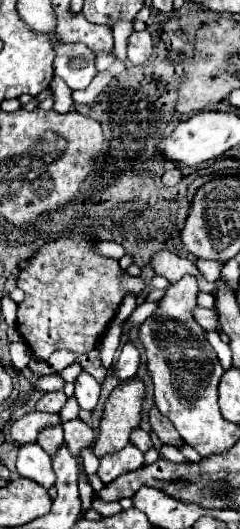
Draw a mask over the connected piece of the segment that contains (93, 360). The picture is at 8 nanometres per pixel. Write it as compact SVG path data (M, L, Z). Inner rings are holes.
M99 339L99 343L95 345L95 349L91 349L89 353L85 353L85 355L81 355L81 357L73 357L73 363L79 361L81 367L83 367L87 373L91 373L99 383L101 383L101 381L105 379L105 375L107 375L107 369L103 367L103 363L101 363L101 359L99 359L101 347L103 347L103 339Z

